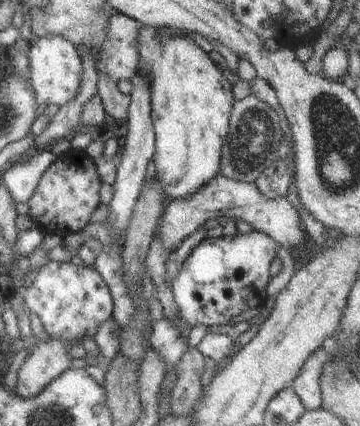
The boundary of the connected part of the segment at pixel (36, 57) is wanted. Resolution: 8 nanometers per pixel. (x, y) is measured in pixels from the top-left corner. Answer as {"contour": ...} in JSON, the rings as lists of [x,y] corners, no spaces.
{"contour":[[[56,34],[37,37],[35,44],[30,47],[28,62],[31,70],[32,91],[35,93],[37,106],[40,104],[57,104],[57,106],[61,106],[76,95],[75,90],[80,87],[79,83],[82,77],[82,62],[76,46],[70,40]]]}

